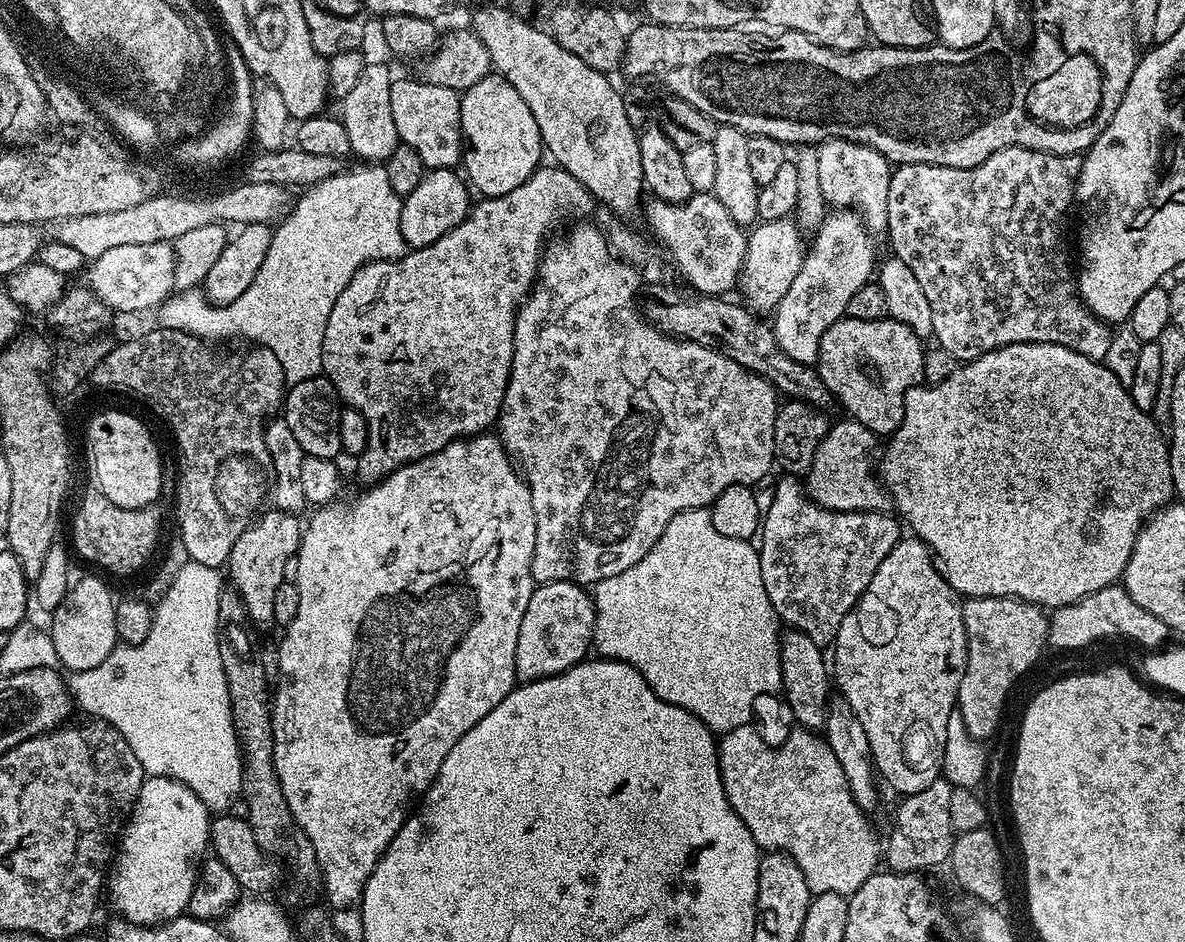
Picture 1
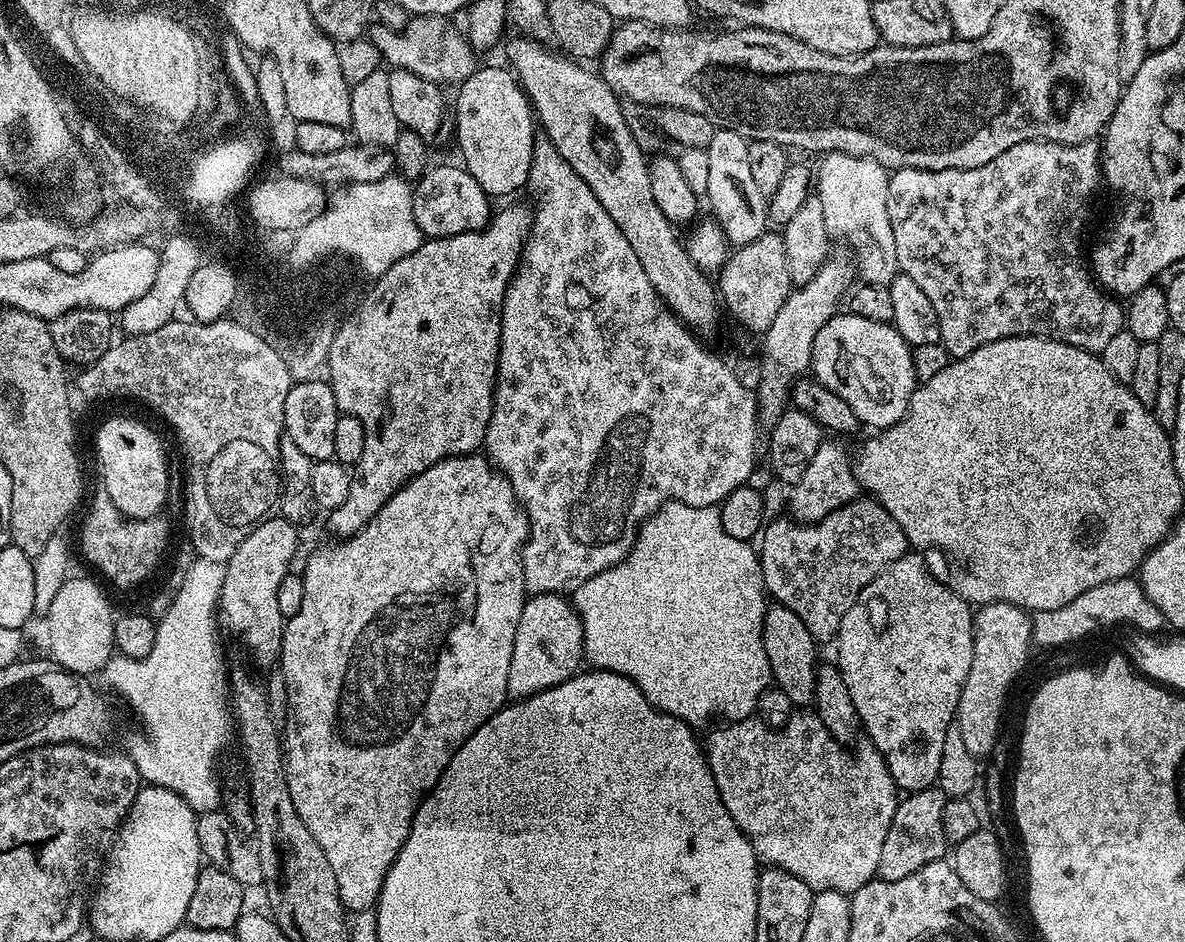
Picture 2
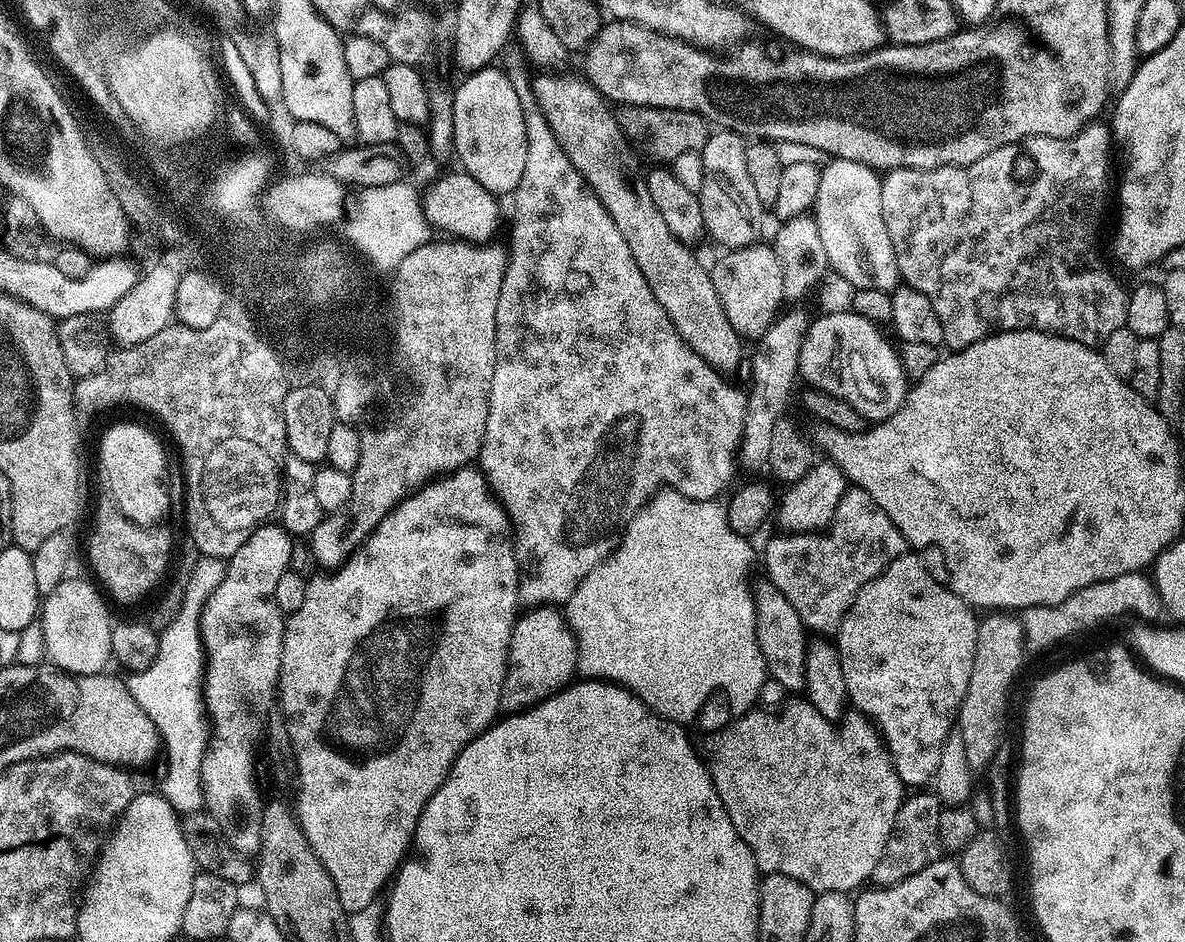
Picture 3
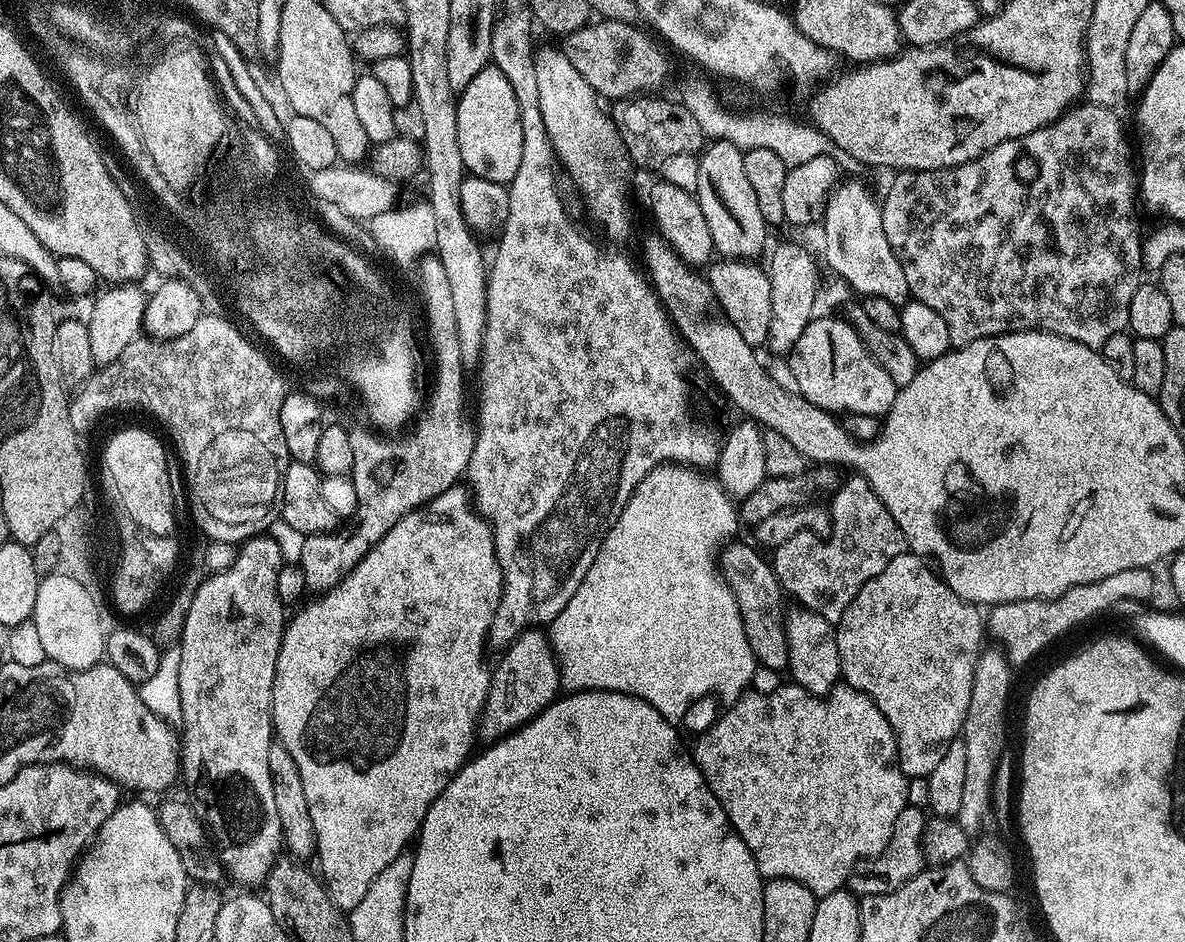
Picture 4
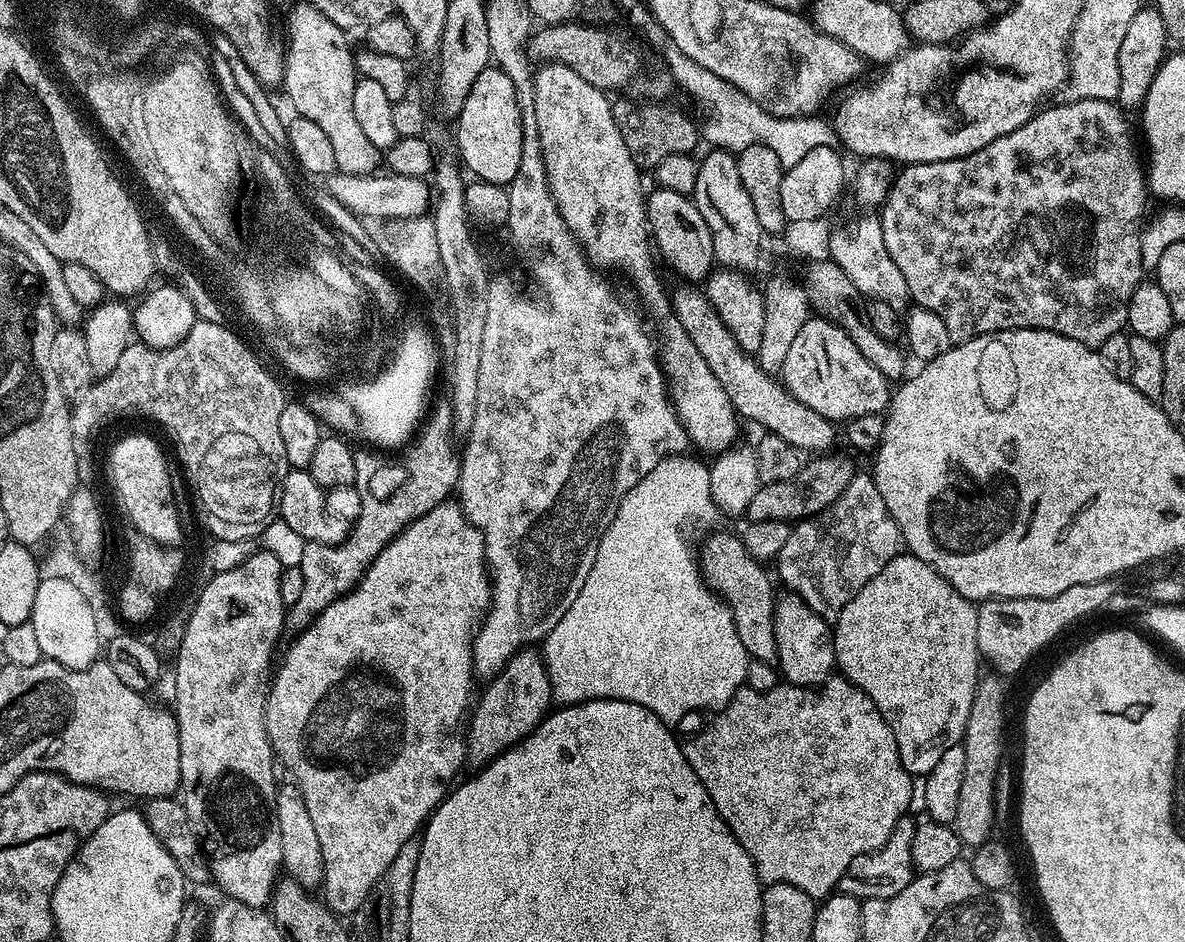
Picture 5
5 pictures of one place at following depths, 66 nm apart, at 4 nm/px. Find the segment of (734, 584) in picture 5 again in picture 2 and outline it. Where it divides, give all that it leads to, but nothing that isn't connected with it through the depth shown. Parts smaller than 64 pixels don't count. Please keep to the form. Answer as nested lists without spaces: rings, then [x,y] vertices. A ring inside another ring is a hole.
[[[773,603],[765,607],[762,642],[766,646],[766,658],[772,667],[775,686],[780,688],[792,706],[808,706],[816,698],[816,647],[818,641],[806,630],[802,618],[794,614],[785,604]],[[773,607],[773,608],[772,608]]]

